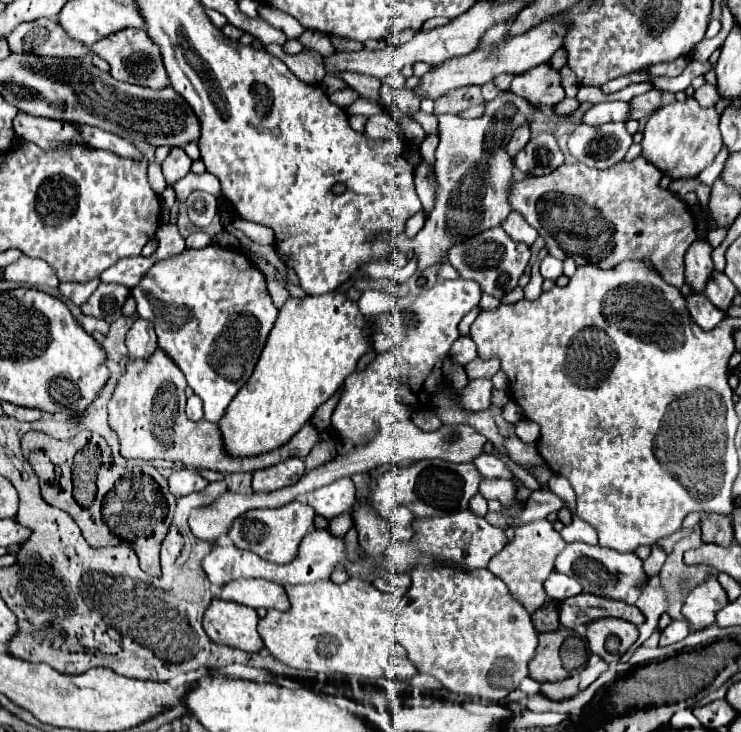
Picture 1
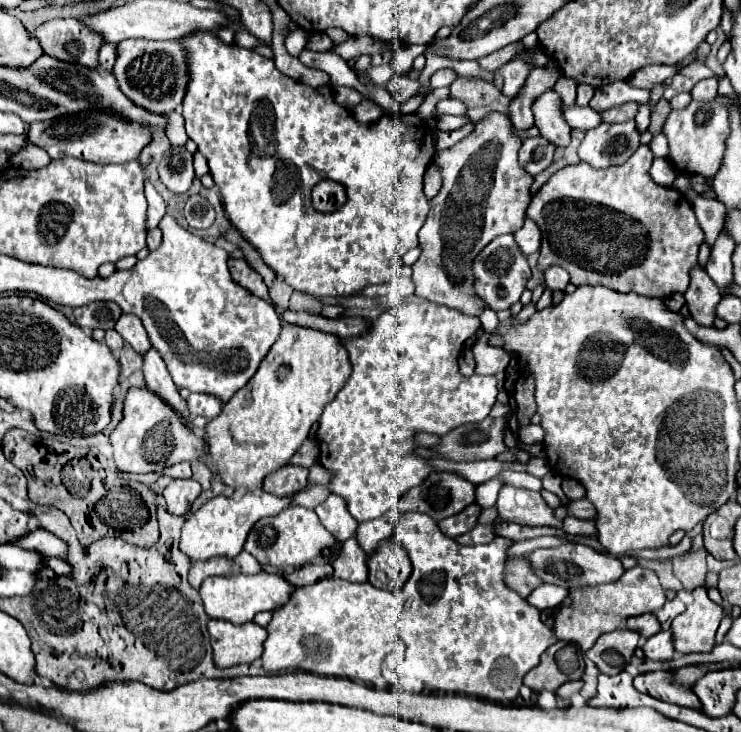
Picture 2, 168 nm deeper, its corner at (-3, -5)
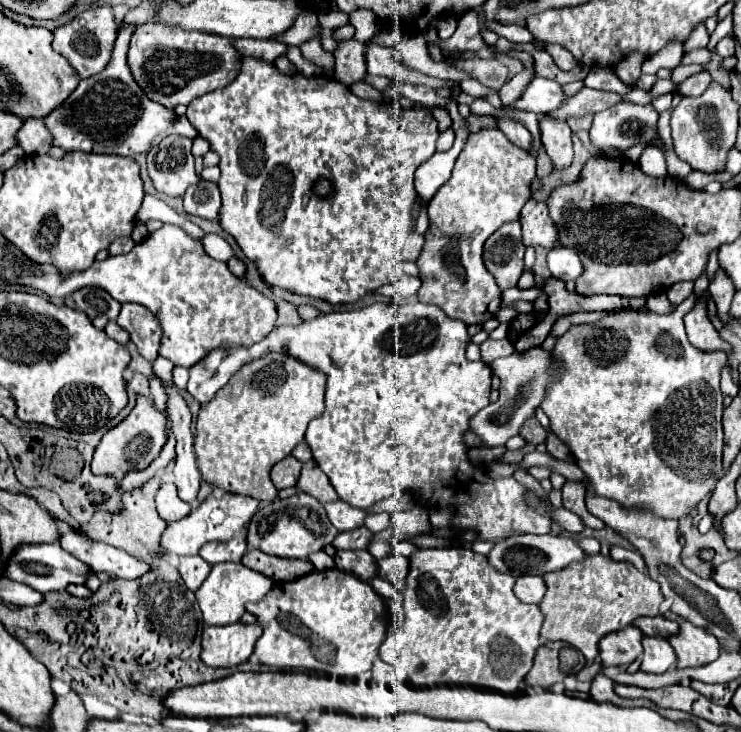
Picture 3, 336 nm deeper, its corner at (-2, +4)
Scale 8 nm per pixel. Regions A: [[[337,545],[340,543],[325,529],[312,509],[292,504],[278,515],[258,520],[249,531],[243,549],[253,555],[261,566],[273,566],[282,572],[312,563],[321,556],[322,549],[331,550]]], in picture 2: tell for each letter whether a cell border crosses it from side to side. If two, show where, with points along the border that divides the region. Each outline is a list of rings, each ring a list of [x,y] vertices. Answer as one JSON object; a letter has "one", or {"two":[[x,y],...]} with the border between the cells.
{"A":"one"}

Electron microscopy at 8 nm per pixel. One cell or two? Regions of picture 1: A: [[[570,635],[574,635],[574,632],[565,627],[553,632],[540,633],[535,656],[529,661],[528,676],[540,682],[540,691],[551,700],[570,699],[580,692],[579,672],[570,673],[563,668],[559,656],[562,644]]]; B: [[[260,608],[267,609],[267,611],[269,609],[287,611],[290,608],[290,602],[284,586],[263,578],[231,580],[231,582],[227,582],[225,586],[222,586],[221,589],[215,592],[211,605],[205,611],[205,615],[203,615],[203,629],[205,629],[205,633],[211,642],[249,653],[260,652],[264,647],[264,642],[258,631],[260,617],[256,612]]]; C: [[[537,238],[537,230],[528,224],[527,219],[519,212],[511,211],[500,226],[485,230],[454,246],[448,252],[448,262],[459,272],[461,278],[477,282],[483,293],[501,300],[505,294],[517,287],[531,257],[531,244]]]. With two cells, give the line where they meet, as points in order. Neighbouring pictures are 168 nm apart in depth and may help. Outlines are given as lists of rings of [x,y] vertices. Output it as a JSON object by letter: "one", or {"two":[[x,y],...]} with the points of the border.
{"A":{"two":[[570,674],[563,679],[541,684]]},"B":{"two":[[215,597],[227,601],[235,601],[238,604],[253,607],[256,610]]},"C":{"two":[[501,225],[501,228],[514,241],[524,242],[529,247]]}}

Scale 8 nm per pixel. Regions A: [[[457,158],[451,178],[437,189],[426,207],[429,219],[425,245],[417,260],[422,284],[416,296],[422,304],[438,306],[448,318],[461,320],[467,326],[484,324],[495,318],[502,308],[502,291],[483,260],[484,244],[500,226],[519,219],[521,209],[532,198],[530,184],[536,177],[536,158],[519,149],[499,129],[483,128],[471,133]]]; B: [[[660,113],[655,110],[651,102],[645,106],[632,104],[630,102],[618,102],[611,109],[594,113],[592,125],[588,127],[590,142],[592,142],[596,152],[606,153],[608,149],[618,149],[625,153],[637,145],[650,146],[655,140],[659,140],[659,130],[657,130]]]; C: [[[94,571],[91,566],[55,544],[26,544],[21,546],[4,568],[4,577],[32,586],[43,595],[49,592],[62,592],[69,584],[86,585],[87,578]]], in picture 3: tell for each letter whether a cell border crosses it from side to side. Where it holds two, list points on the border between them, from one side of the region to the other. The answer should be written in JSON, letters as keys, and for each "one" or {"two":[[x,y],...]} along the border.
{"A":"one","B":"one","C":"one"}

